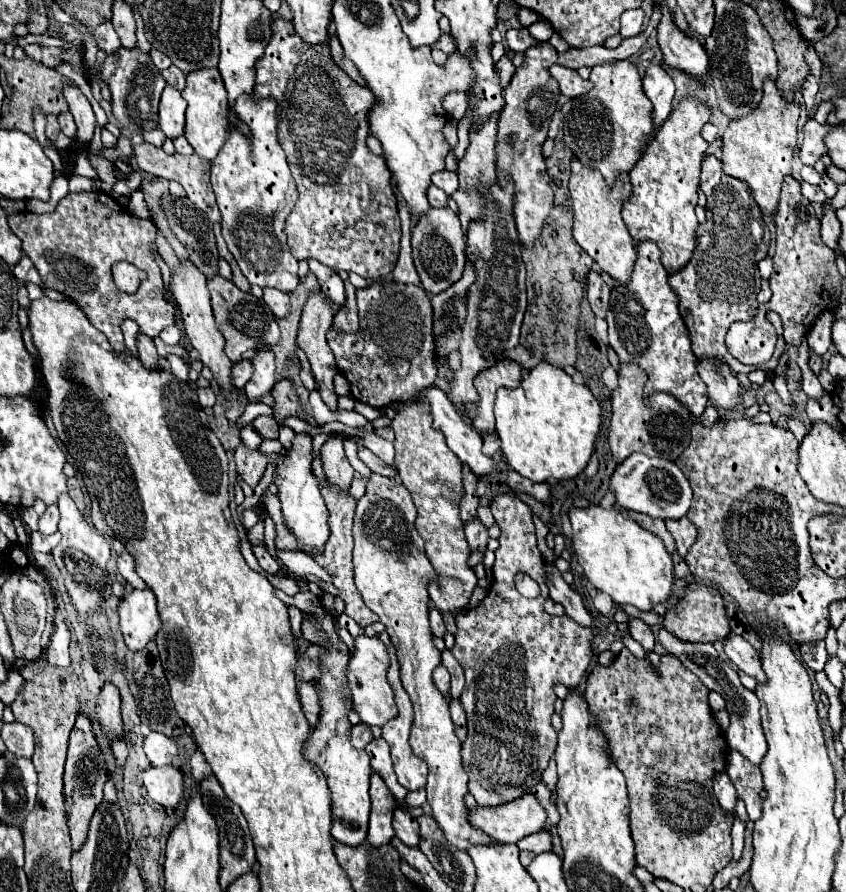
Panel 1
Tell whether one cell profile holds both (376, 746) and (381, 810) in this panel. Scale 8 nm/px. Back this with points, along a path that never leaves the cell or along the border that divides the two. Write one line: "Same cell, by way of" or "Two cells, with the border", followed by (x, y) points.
Two cells, with the border (373, 772), (378, 772), (381, 775), (381, 778), (386, 782), (388, 789), (390, 789), (390, 791), (394, 794), (398, 807)

